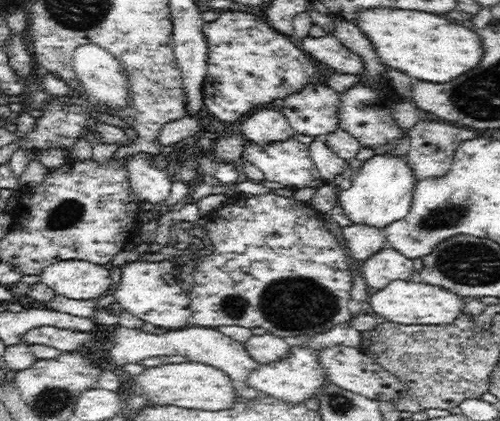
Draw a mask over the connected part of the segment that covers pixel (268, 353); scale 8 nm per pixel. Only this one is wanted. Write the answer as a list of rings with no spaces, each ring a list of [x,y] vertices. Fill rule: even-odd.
[[[270,333],[252,335],[245,343],[248,354],[259,364],[276,362],[284,358],[293,341]]]

